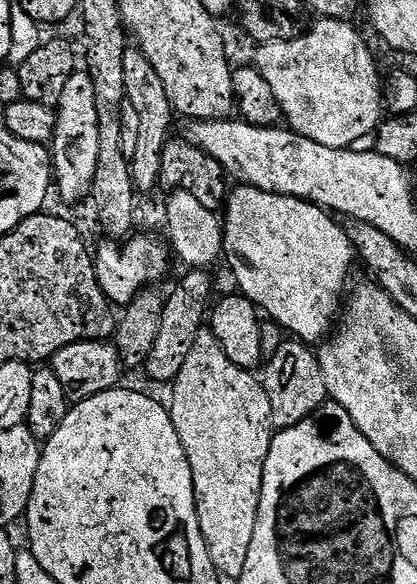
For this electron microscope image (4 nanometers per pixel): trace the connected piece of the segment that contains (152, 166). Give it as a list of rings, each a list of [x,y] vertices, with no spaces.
[[[137,47],[127,48],[124,55],[124,87],[127,102],[140,119],[140,135],[136,139],[136,151],[129,158],[130,174],[134,180],[134,188],[139,194],[150,193],[154,188],[159,188],[162,179],[160,163],[164,147],[172,137],[170,124],[176,121],[176,114],[170,105],[168,91],[164,91],[164,83],[156,73],[156,67],[148,63],[146,56]]]

